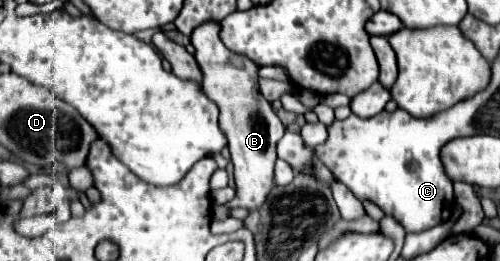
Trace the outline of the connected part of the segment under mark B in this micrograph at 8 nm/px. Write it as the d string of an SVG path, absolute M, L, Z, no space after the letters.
M203 22L191 34L191 44L195 46L195 58L203 70L203 92L219 106L219 124L229 140L233 176L235 176L235 198L227 204L229 208L261 208L273 190L273 166L277 160L275 144L285 134L285 126L273 112L271 104L261 96L257 84L259 66L247 56L231 52L223 46L219 22Z

